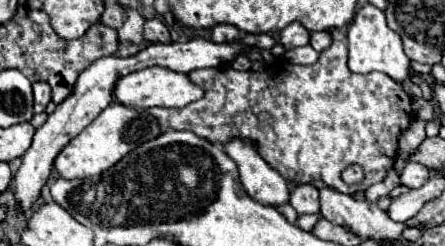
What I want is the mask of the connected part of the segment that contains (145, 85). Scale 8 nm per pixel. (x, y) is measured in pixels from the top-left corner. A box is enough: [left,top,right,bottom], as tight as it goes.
[112,66,204,108]

